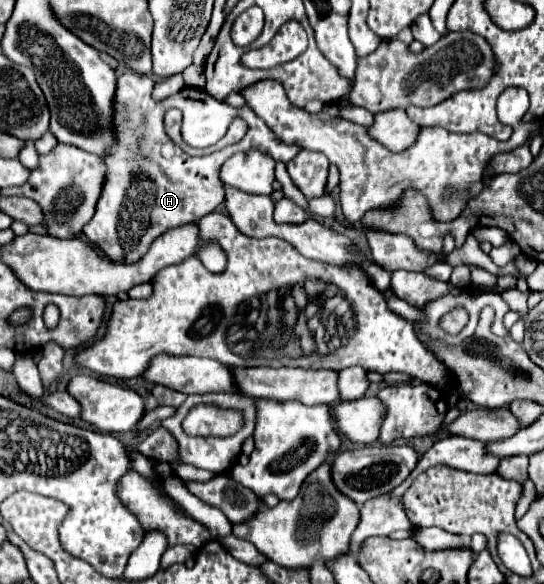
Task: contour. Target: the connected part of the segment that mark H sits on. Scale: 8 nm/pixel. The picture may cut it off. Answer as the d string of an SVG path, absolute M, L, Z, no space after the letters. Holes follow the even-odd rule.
M124 72L118 76L118 90L116 90L116 98L114 98L114 126L118 126L118 138L122 138L122 150L114 150L114 154L110 154L108 158L104 158L108 172L106 172L106 186L102 190L102 196L98 200L96 206L96 214L92 216L92 220L84 226L84 236L88 238L88 242L92 242L98 250L102 250L102 254L112 260L112 262L124 262L124 264L136 264L150 248L150 244L164 234L168 228L176 228L182 226L186 222L198 222L200 218L208 216L210 212L216 210L216 206L220 206L224 202L224 184L220 180L220 166L236 152L246 152L250 148L258 148L266 154L270 154L274 160L282 160L282 162L290 162L300 150L302 146L298 144L286 144L282 142L268 126L266 122L262 122L262 118L258 118L248 106L242 108L232 108L224 102L218 102L214 98L210 98L210 94L206 94L206 90L200 88L182 88L180 92L164 98L162 102L156 102L152 98L152 86L154 80L150 76L142 76L136 72ZM170 108L180 108L180 110L198 110L198 118L214 118L214 114L222 116L222 118L234 118L240 116L246 120L248 124L248 132L246 136L232 144L222 148L220 152L212 152L208 156L202 158L192 158L188 154L184 154L164 132L164 112Z

